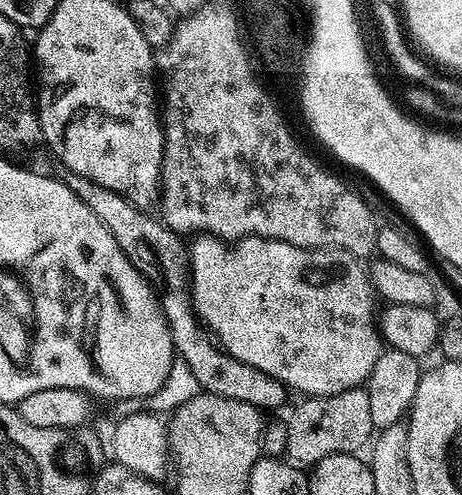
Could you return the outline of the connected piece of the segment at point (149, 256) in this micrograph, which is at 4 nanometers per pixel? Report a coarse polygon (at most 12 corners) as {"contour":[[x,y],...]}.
{"contour":[[62,167],[159,293],[202,392],[262,410],[285,384],[222,349],[193,308],[189,248],[156,215]]}

